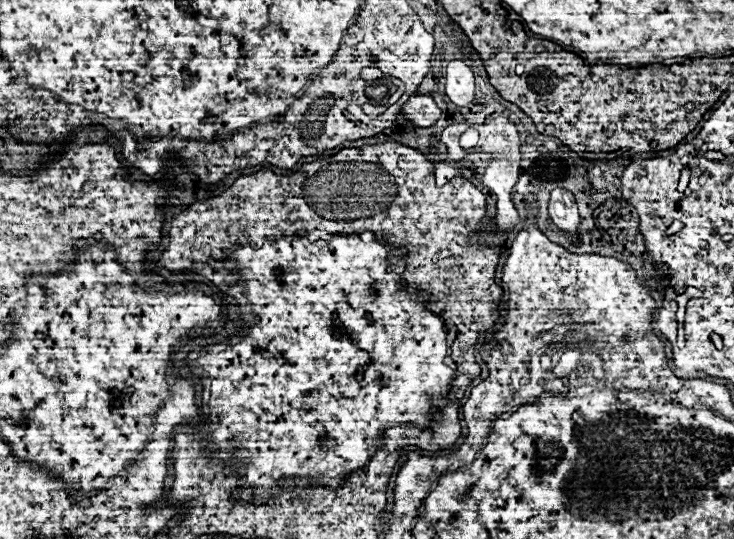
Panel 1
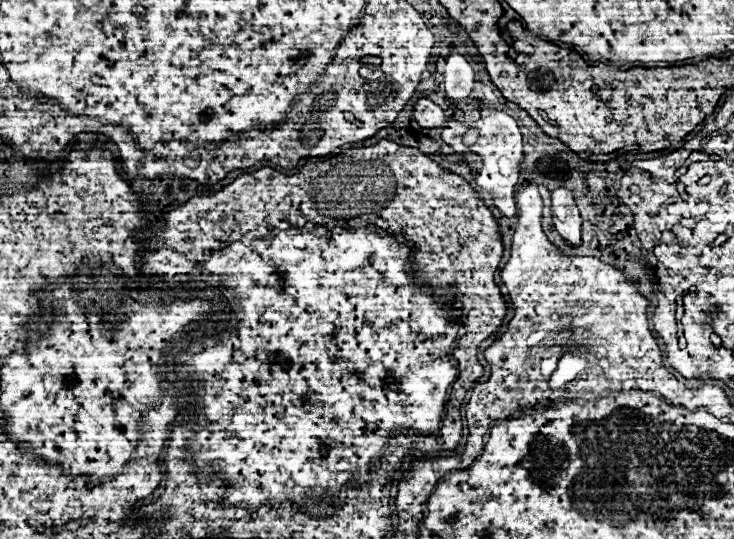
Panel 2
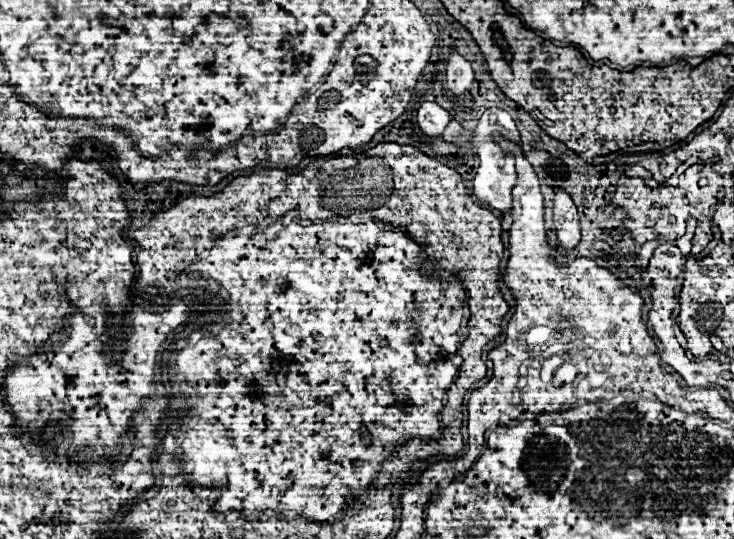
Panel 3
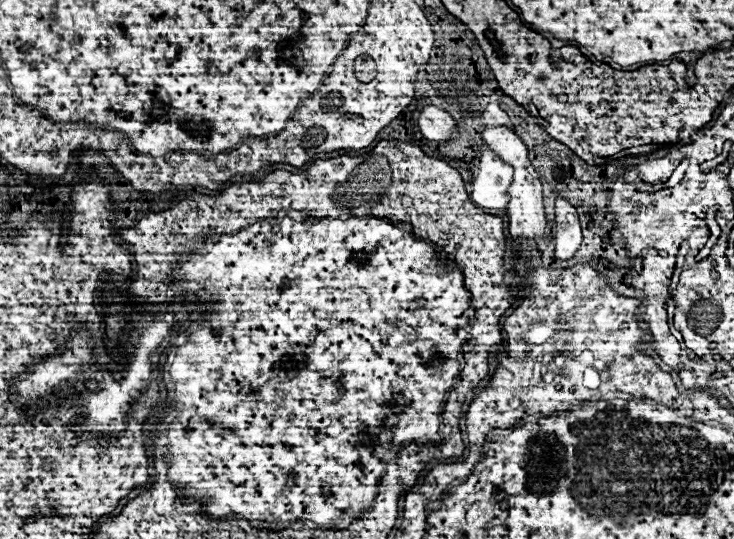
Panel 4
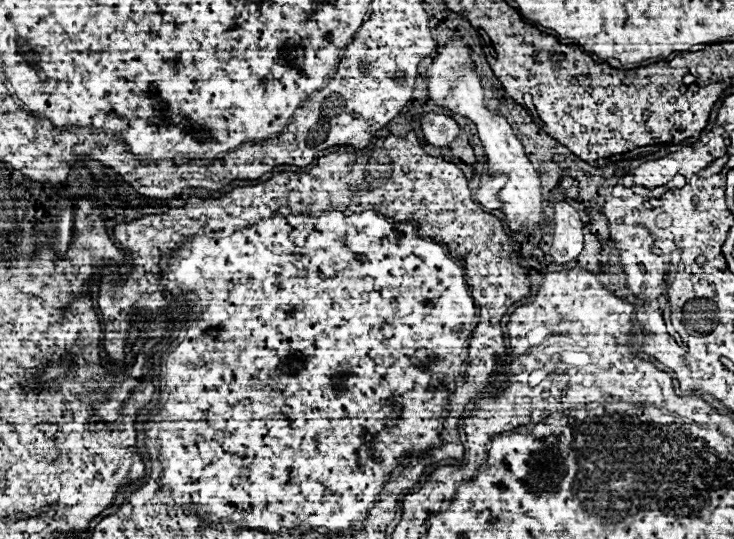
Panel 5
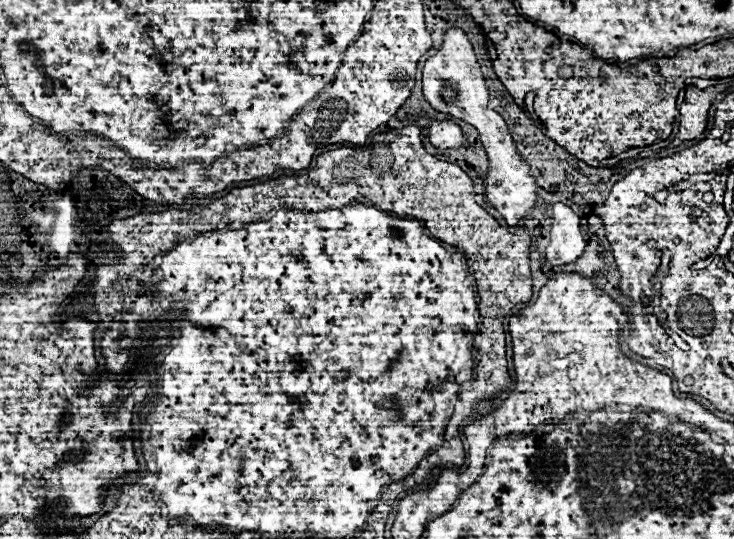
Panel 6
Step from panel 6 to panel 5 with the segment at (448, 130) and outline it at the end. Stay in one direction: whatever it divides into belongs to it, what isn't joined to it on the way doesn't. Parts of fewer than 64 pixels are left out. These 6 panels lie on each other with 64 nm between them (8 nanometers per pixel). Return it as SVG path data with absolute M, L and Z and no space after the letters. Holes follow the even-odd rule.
M426 112L420 120L420 126L426 142L430 142L432 146L448 146L458 138L460 132L458 124L450 116L438 112Z

